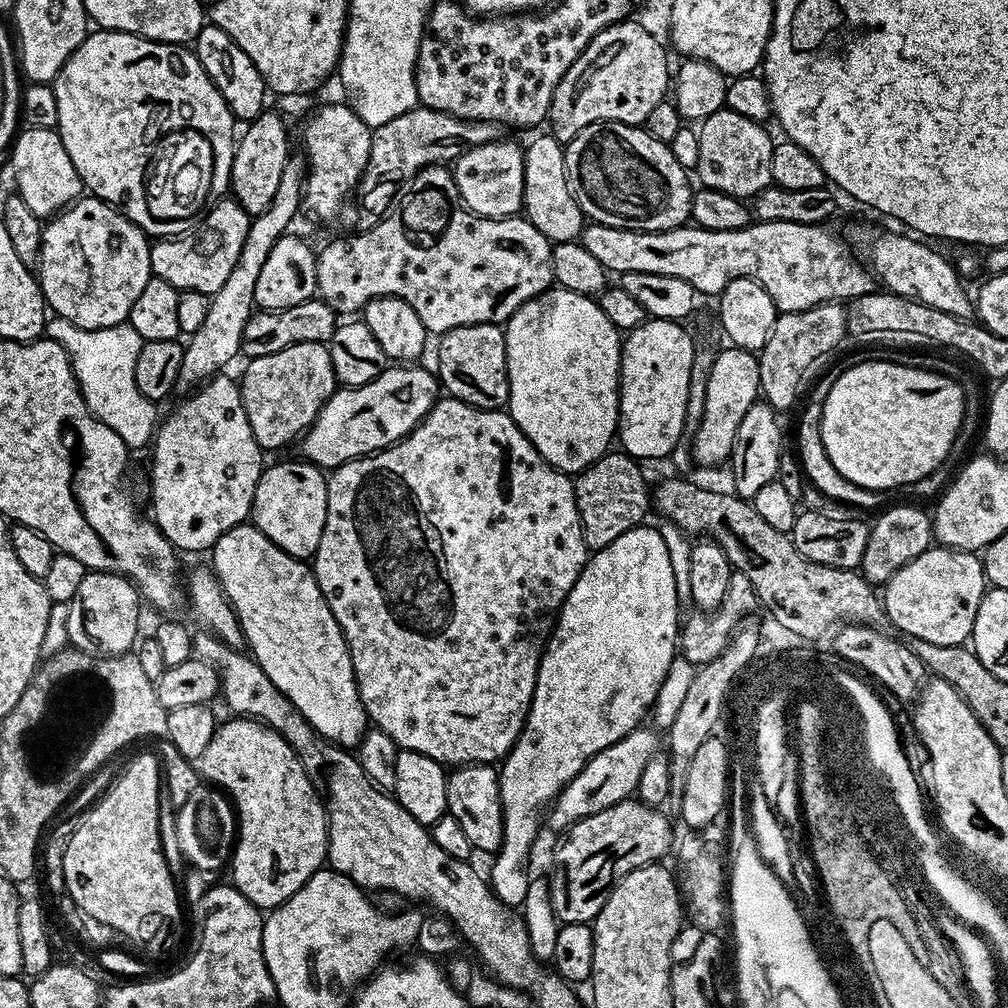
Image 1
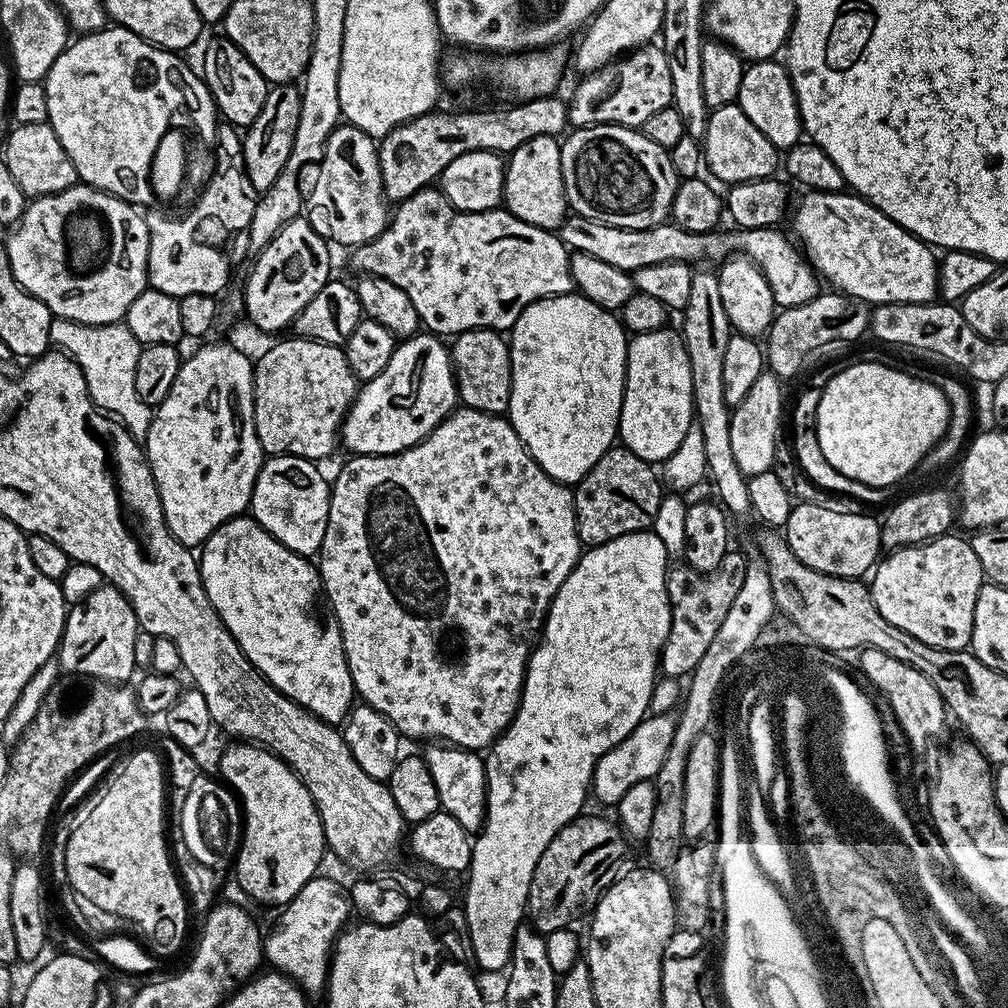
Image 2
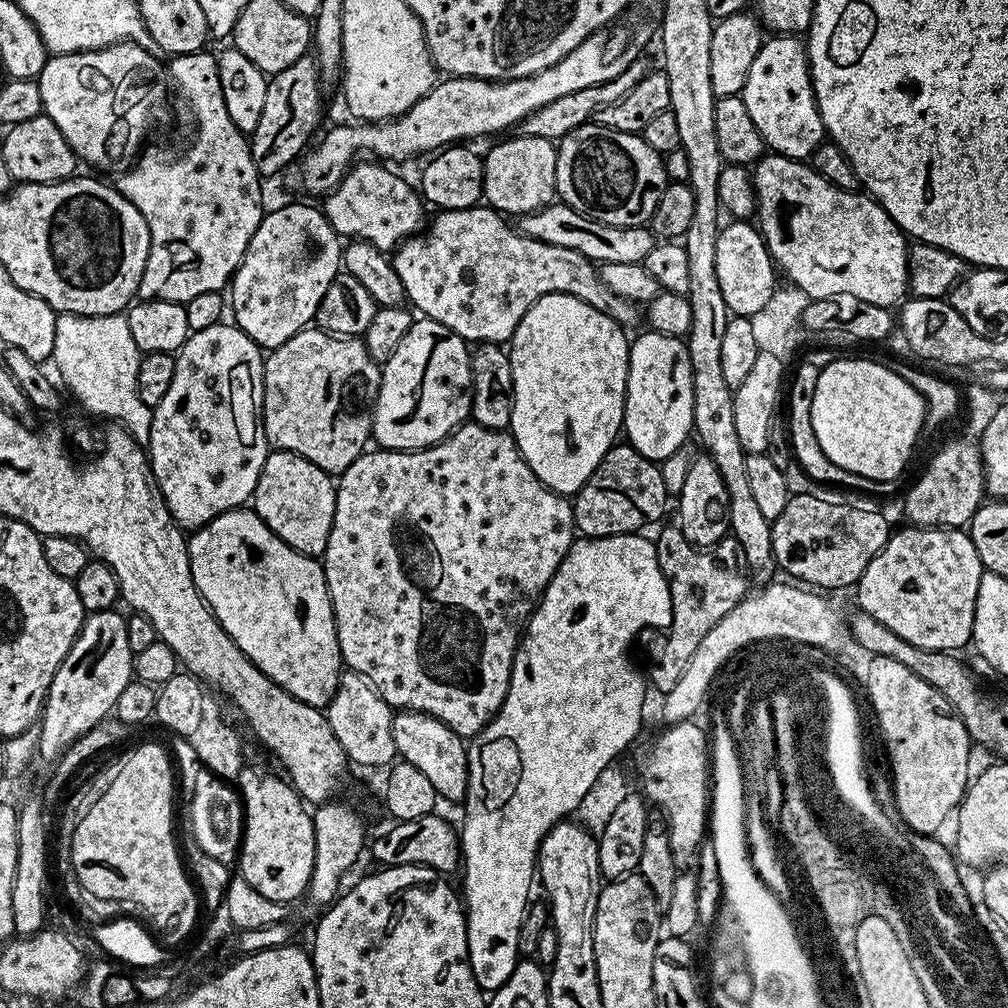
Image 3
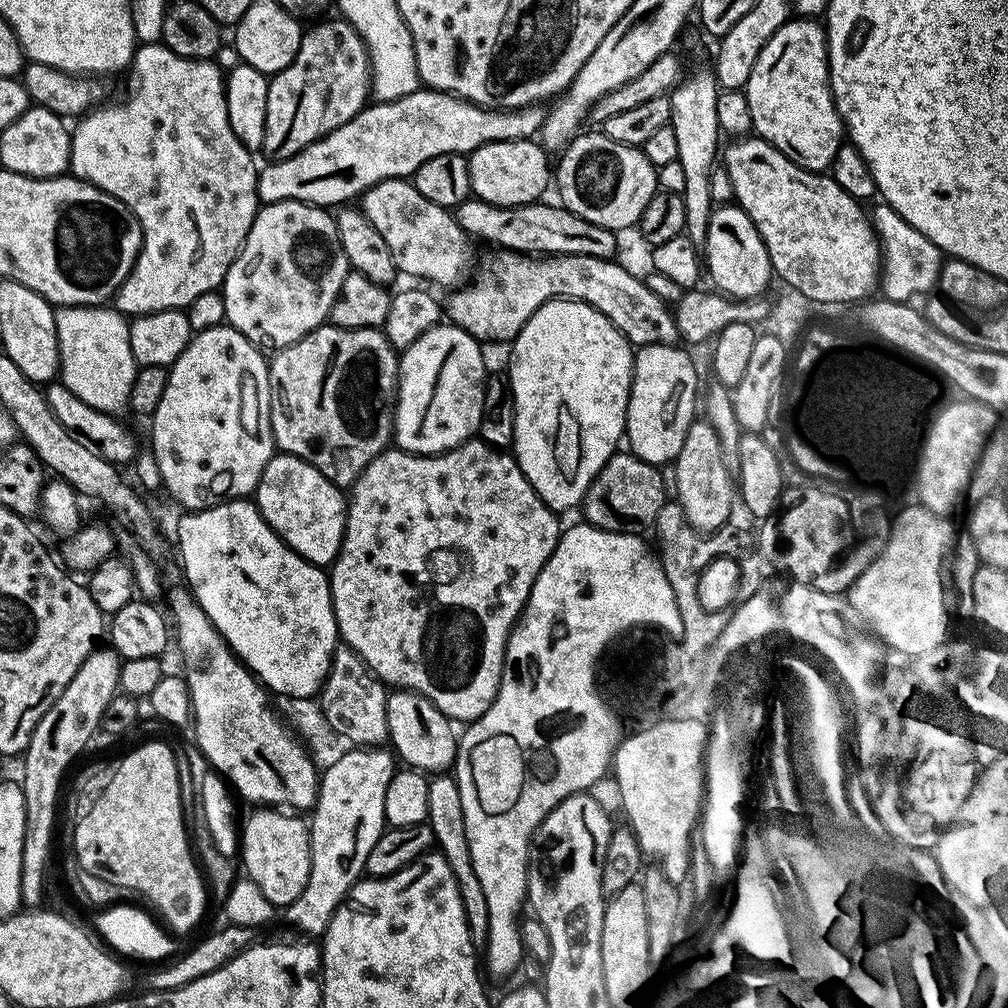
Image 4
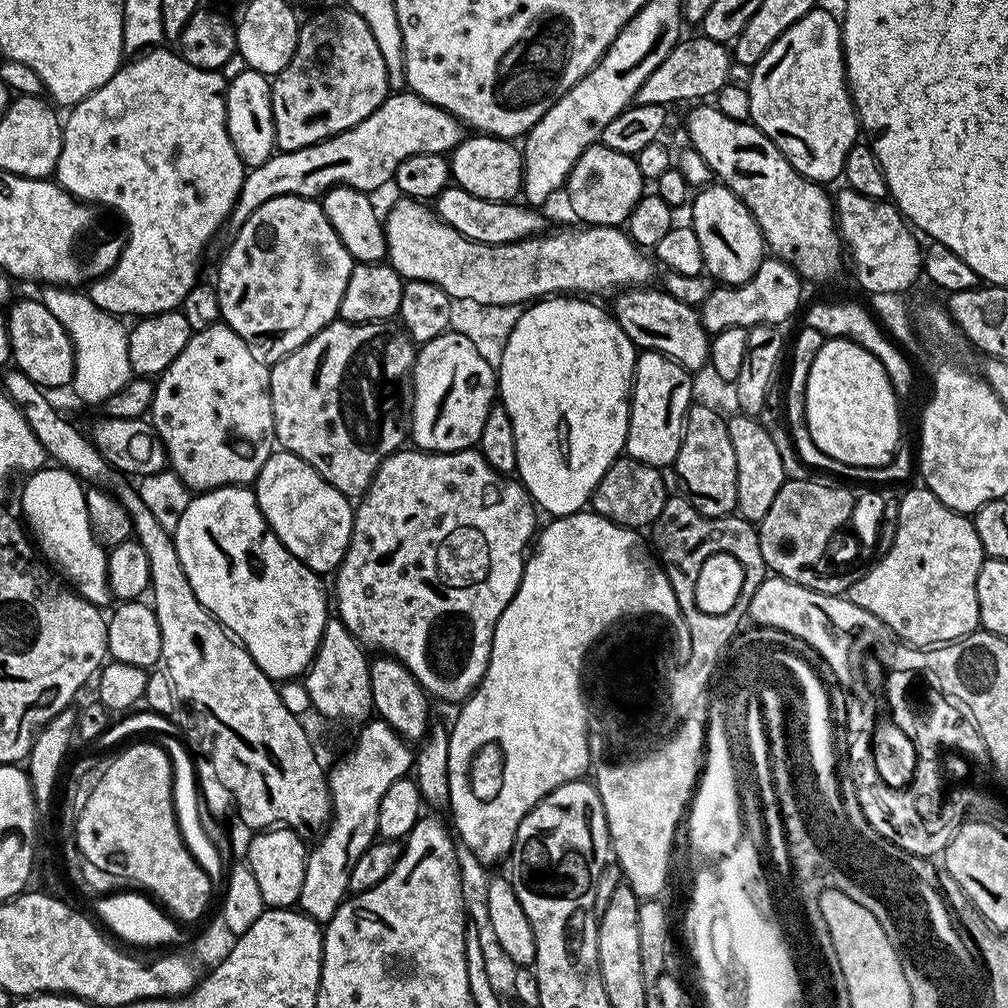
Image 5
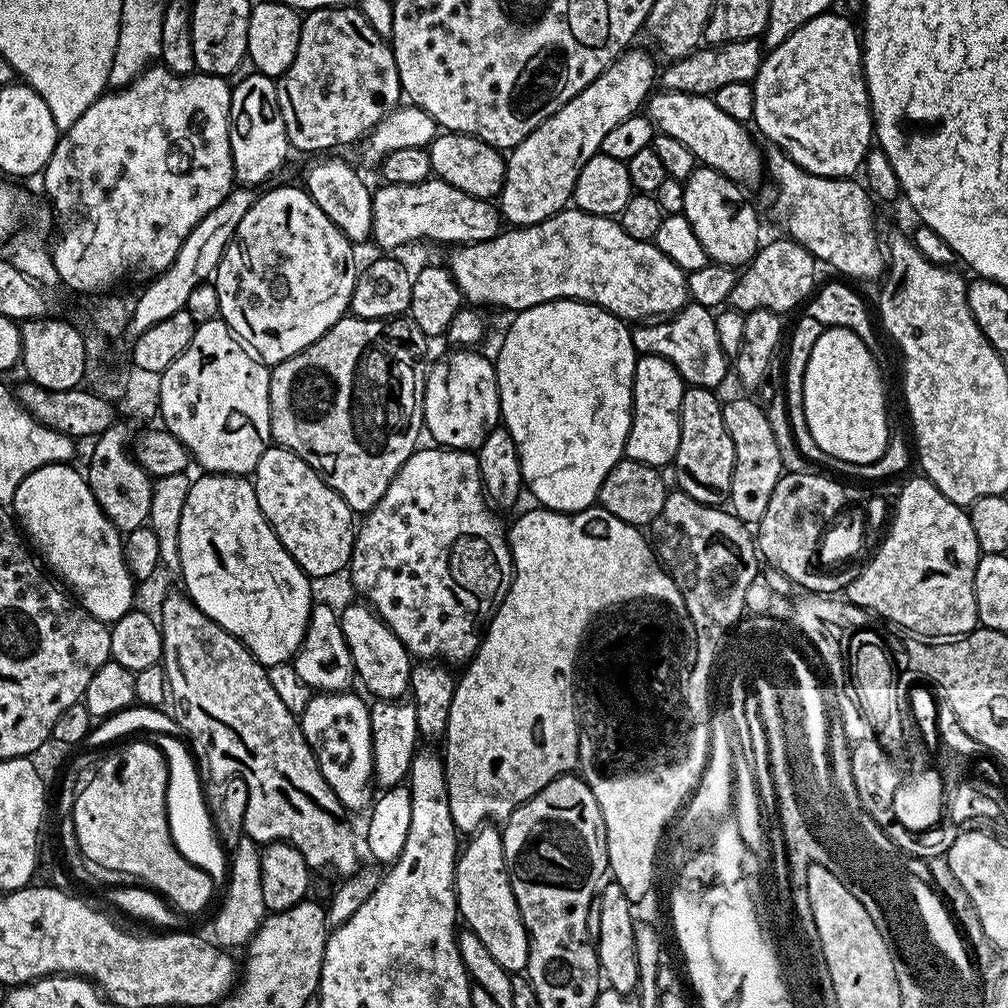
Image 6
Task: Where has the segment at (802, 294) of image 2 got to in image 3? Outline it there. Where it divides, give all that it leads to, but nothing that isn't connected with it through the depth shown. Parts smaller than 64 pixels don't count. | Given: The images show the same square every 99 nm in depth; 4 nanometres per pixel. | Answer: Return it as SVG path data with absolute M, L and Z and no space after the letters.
M553 202L547 208L540 208L537 212L529 212L527 216L519 217L518 228L525 236L533 236L554 246L578 250L578 254L582 254L587 260L599 262L601 265L641 263L658 242L657 237L647 227L615 228L606 222L598 222L563 202Z

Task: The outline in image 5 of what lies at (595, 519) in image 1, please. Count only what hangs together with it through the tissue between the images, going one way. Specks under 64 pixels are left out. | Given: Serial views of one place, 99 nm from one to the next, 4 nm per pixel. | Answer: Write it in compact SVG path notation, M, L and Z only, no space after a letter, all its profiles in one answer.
M624 454L606 470L606 474L592 491L591 511L606 517L624 528L647 529L662 514L662 506L668 501L670 489L664 485L661 469L651 468Z

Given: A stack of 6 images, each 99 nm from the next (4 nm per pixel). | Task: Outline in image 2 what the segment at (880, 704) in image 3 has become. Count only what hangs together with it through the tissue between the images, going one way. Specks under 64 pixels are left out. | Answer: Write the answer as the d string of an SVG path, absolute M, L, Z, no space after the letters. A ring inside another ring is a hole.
M865 648L859 653L859 667L870 677L871 682L884 693L903 728L909 747L915 752L926 751L946 730L948 711L938 690L934 689L924 674L912 666L890 657L885 651ZM918 751L918 752L917 752Z

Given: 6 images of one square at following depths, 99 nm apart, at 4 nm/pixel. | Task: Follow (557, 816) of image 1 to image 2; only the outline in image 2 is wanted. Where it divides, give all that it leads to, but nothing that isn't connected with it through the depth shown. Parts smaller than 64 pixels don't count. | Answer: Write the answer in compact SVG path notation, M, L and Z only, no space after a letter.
M663 712L657 716L645 716L638 726L634 726L634 730L626 739L618 742L618 746L614 746L606 754L602 754L592 771L591 795L596 795L604 804L616 806L630 790L630 786L635 786L643 780L655 781L658 770L662 770L662 762L666 762L670 742L674 742L675 729L675 715Z

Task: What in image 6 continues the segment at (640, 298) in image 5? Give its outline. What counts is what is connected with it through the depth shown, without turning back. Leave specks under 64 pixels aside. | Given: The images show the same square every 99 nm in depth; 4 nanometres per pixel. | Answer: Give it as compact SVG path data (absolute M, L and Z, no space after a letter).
M689 302L670 318L633 327L631 333L637 353L666 358L676 367L685 385L714 390L730 371L730 357L722 350L722 342L718 342L716 317L713 309L706 306Z

